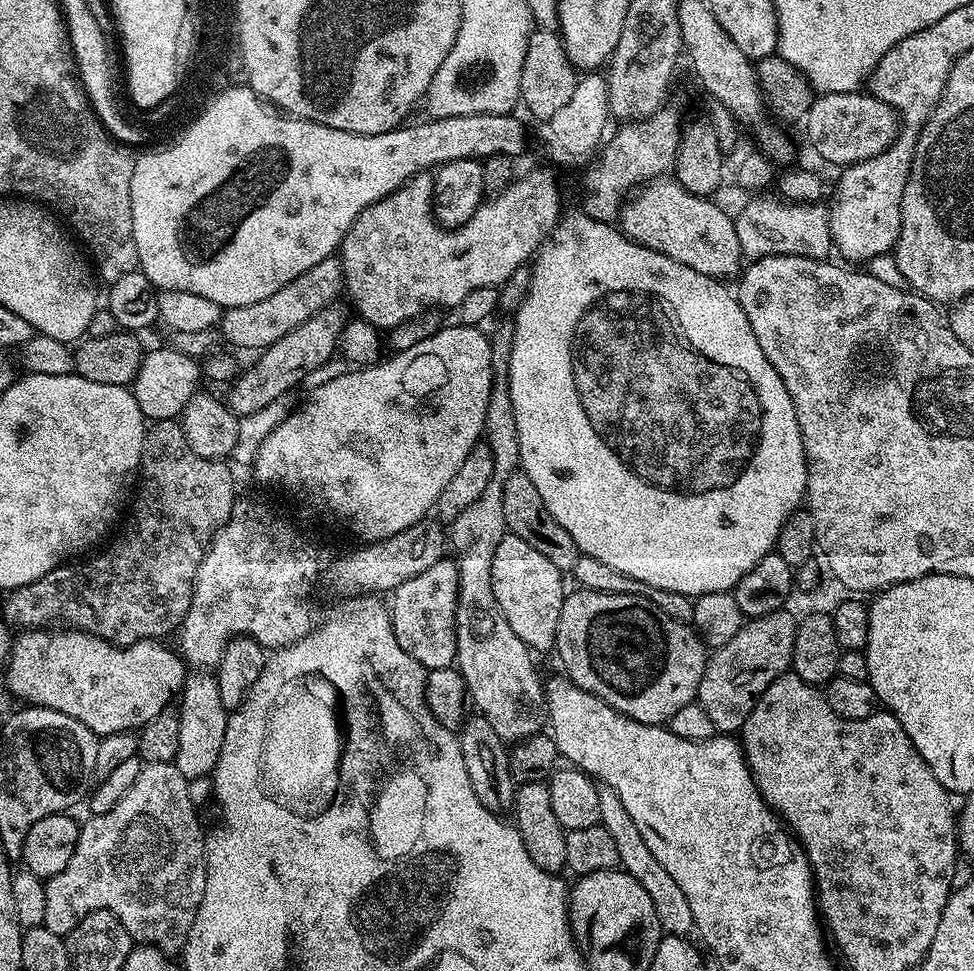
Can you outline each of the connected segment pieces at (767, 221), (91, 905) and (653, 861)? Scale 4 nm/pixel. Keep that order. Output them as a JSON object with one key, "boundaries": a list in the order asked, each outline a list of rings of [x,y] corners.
{"boundaries":[[[[773,196],[752,200],[740,213],[735,213],[736,233],[741,253],[749,261],[778,254],[828,260],[834,252],[830,222],[828,221],[828,208],[820,202],[793,204],[783,198]]],[[[175,763],[171,764],[144,764],[138,774],[138,782],[122,794],[118,806],[114,810],[106,810],[106,814],[97,816],[89,815],[88,821],[80,824],[78,834],[78,846],[74,848],[74,854],[70,862],[66,864],[66,870],[62,874],[54,874],[45,883],[46,890],[46,918],[43,926],[46,930],[60,937],[66,938],[78,926],[82,918],[86,918],[91,912],[97,912],[105,908],[110,910],[126,926],[126,930],[132,935],[133,941],[144,946],[159,948],[165,954],[172,954],[172,951],[183,949],[184,941],[188,938],[188,931],[194,926],[194,918],[198,914],[198,906],[202,902],[202,894],[206,890],[206,878],[208,877],[208,858],[206,855],[206,832],[200,829],[200,820],[196,817],[196,808],[192,805],[192,792],[190,781],[177,770]]],[[[603,786],[598,787],[597,792],[601,810],[599,825],[606,830],[606,834],[610,834],[610,838],[614,838],[614,847],[620,859],[619,867],[630,873],[638,886],[650,894],[650,902],[654,902],[654,914],[658,914],[661,929],[670,936],[687,937],[688,931],[691,933],[694,928],[694,914],[690,914],[690,902],[686,902],[686,894],[682,894],[678,882],[674,882],[674,877],[658,863],[658,858],[654,858],[638,826],[634,826],[634,818],[630,818],[626,806],[622,806],[622,798],[618,798],[614,790]]]]}

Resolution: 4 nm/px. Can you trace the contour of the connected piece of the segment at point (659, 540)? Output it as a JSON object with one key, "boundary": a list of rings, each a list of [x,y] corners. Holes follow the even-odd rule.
{"boundary":[[[579,214],[579,215],[580,215],[580,216],[576,216],[576,217],[574,217],[574,218],[573,218],[573,220],[568,220],[568,221],[566,221],[566,220],[567,220],[567,219],[565,219],[565,220],[564,220],[564,221],[563,221],[563,222],[560,222],[560,223],[557,223],[557,225],[556,225],[556,227],[555,227],[555,228],[553,228],[553,229],[552,229],[552,231],[551,231],[551,233],[550,233],[550,235],[549,235],[549,236],[548,236],[548,237],[547,237],[547,239],[545,239],[545,241],[544,241],[544,243],[543,243],[543,245],[542,245],[542,247],[541,247],[541,248],[540,248],[540,249],[539,249],[539,252],[538,252],[538,255],[537,255],[537,256],[536,256],[536,257],[535,257],[535,260],[534,260],[534,263],[533,263],[533,264],[532,264],[532,265],[531,265],[531,268],[530,268],[530,271],[531,271],[531,273],[532,273],[532,281],[531,281],[531,282],[530,282],[530,286],[529,286],[529,287],[528,287],[528,293],[527,293],[527,294],[526,294],[526,298],[525,298],[525,299],[524,299],[524,300],[523,300],[523,302],[522,302],[522,303],[521,303],[521,304],[520,304],[520,307],[519,307],[519,308],[517,308],[517,309],[516,309],[516,311],[515,311],[515,313],[514,313],[514,338],[513,338],[513,339],[512,339],[512,353],[511,353],[511,354],[510,354],[510,362],[509,362],[509,363],[508,363],[508,393],[509,393],[509,394],[510,394],[510,402],[511,402],[511,403],[512,403],[512,405],[513,405],[513,406],[514,406],[514,422],[515,422],[515,423],[516,423],[516,425],[517,425],[517,426],[518,426],[518,446],[519,446],[519,447],[520,447],[520,468],[521,468],[521,469],[522,469],[522,470],[523,470],[523,471],[524,471],[524,472],[525,472],[525,474],[526,474],[526,475],[528,475],[528,477],[529,477],[529,478],[530,478],[530,482],[534,482],[534,490],[538,490],[538,494],[542,494],[542,502],[546,502],[546,510],[550,510],[550,514],[551,514],[551,515],[552,515],[552,517],[553,517],[553,518],[554,518],[554,519],[555,519],[555,520],[556,520],[556,521],[558,521],[558,523],[560,523],[560,525],[561,525],[561,526],[562,526],[562,530],[566,530],[566,534],[570,534],[570,538],[574,538],[574,542],[575,542],[575,543],[576,543],[576,545],[577,545],[577,546],[578,546],[578,550],[579,550],[579,551],[580,551],[580,552],[581,552],[581,554],[583,554],[583,555],[586,555],[586,556],[593,556],[593,557],[594,557],[594,558],[598,558],[598,562],[606,562],[606,566],[612,566],[612,567],[613,567],[613,568],[614,568],[614,570],[618,570],[618,571],[619,571],[619,572],[621,572],[621,573],[622,573],[622,574],[626,574],[626,575],[627,575],[627,576],[629,576],[629,577],[630,577],[630,578],[638,578],[638,582],[646,582],[646,586],[658,586],[658,590],[670,590],[670,591],[671,591],[671,592],[673,592],[673,593],[674,593],[674,594],[682,594],[682,595],[683,595],[683,596],[691,596],[691,597],[693,597],[693,598],[697,598],[697,597],[699,597],[699,596],[702,596],[702,595],[706,595],[706,594],[718,594],[718,593],[719,593],[719,592],[729,592],[729,593],[731,593],[731,592],[732,592],[732,591],[733,591],[733,589],[735,589],[735,587],[736,587],[736,584],[737,584],[737,583],[738,583],[738,582],[742,582],[742,578],[746,578],[746,574],[750,574],[750,570],[754,570],[754,566],[758,566],[758,562],[762,562],[762,558],[766,558],[766,557],[767,557],[767,556],[768,556],[768,555],[770,555],[770,553],[771,553],[771,552],[772,552],[772,551],[773,551],[773,549],[775,549],[775,546],[776,546],[776,539],[777,539],[777,538],[778,538],[778,534],[779,534],[779,533],[780,533],[780,531],[781,531],[781,530],[782,530],[782,526],[783,526],[783,525],[784,525],[784,521],[785,521],[785,520],[787,520],[787,519],[788,519],[788,517],[789,517],[789,515],[790,515],[790,514],[791,514],[791,513],[793,513],[793,512],[795,512],[795,511],[797,511],[797,509],[799,509],[799,508],[800,508],[800,507],[801,507],[801,505],[803,505],[803,504],[804,504],[804,503],[805,503],[805,500],[806,500],[806,493],[807,493],[807,491],[808,491],[808,464],[807,464],[807,462],[805,462],[805,461],[804,461],[804,447],[803,447],[803,446],[802,446],[802,434],[801,434],[801,433],[800,433],[800,427],[799,427],[799,426],[798,426],[798,414],[797,414],[797,413],[796,413],[796,411],[795,411],[795,410],[794,410],[794,402],[793,402],[793,401],[792,401],[792,399],[791,399],[791,398],[790,398],[790,394],[789,394],[789,393],[788,393],[788,391],[787,391],[787,390],[786,390],[786,386],[785,386],[785,385],[784,385],[784,383],[783,383],[783,382],[782,382],[782,378],[781,378],[781,377],[780,377],[780,375],[779,375],[779,374],[778,374],[778,370],[774,370],[774,366],[770,366],[770,362],[769,362],[769,361],[768,361],[768,359],[767,359],[767,358],[766,358],[766,354],[762,354],[762,346],[758,346],[758,338],[757,338],[757,337],[755,337],[755,336],[754,336],[754,330],[750,330],[750,322],[749,322],[749,321],[748,321],[748,319],[747,319],[747,318],[746,318],[746,314],[745,314],[745,313],[744,313],[744,311],[743,311],[743,310],[742,310],[742,306],[741,306],[741,305],[740,305],[740,302],[739,302],[739,300],[737,300],[737,299],[736,299],[736,297],[735,297],[735,295],[733,295],[733,293],[732,293],[732,292],[731,292],[731,291],[729,291],[729,289],[728,289],[728,292],[727,292],[727,290],[726,290],[726,289],[724,289],[724,287],[725,287],[725,285],[724,285],[724,284],[723,284],[723,283],[721,283],[721,281],[719,281],[719,280],[715,280],[715,279],[714,279],[714,277],[713,277],[713,276],[707,276],[707,275],[706,275],[706,274],[698,274],[698,270],[690,270],[690,266],[682,266],[682,262],[674,262],[674,258],[666,258],[666,254],[658,254],[658,253],[657,253],[657,252],[655,252],[655,251],[654,251],[654,250],[650,250],[650,249],[649,249],[649,248],[647,248],[647,247],[646,247],[646,246],[642,246],[642,245],[641,245],[641,244],[636,244],[636,243],[634,243],[634,242],[633,242],[633,241],[632,241],[632,240],[631,240],[631,238],[629,238],[629,237],[628,237],[628,236],[626,236],[626,235],[624,235],[624,233],[623,233],[623,232],[621,232],[621,231],[620,231],[620,229],[619,229],[619,227],[616,227],[616,226],[613,226],[613,225],[612,225],[612,224],[611,224],[611,223],[608,223],[608,222],[597,222],[597,220],[596,220],[596,219],[595,219],[595,218],[593,218],[593,217],[592,217],[592,216],[590,216],[590,215],[587,215],[587,214]],[[636,452],[688,452],[688,456],[668,456],[668,468],[664,468],[664,464],[660,464],[660,468],[656,468],[656,472],[660,472],[660,476],[636,476]]]}

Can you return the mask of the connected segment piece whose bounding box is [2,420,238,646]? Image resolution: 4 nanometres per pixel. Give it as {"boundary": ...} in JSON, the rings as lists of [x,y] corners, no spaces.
{"boundary":[[[176,420],[155,421],[144,434],[144,449],[142,450],[140,471],[138,473],[140,481],[138,487],[135,489],[134,499],[130,504],[130,511],[127,513],[127,516],[129,515],[128,521],[126,521],[127,516],[123,521],[123,524],[125,524],[124,529],[120,532],[120,537],[118,537],[105,552],[97,551],[95,554],[92,554],[97,554],[97,556],[89,555],[87,558],[84,558],[89,558],[89,560],[81,559],[79,562],[62,564],[59,568],[50,570],[50,574],[46,574],[42,578],[38,578],[26,586],[11,589],[11,591],[7,593],[8,601],[4,604],[4,613],[2,613],[3,619],[12,626],[16,626],[16,623],[20,623],[21,625],[19,627],[24,630],[35,630],[41,626],[51,625],[51,620],[65,620],[65,622],[68,623],[65,625],[67,625],[69,629],[89,632],[91,636],[97,636],[103,640],[108,640],[111,644],[118,644],[121,646],[133,644],[139,640],[164,638],[167,632],[175,633],[190,610],[190,598],[192,597],[192,591],[196,585],[196,575],[202,566],[202,558],[208,552],[208,547],[212,545],[212,539],[215,538],[216,532],[231,518],[232,507],[235,506],[238,499],[236,484],[232,481],[232,472],[226,465],[227,463],[225,463],[224,460],[207,460],[198,454],[194,454],[194,450],[190,450],[190,442],[186,442],[183,427],[181,427]]]}

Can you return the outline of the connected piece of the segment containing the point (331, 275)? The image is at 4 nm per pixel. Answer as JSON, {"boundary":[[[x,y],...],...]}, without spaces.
{"boundary":[[[335,255],[328,256],[318,266],[306,270],[306,274],[298,274],[294,282],[286,282],[282,290],[270,294],[270,298],[262,298],[262,302],[250,302],[250,306],[234,306],[223,309],[218,325],[219,332],[224,336],[224,343],[236,348],[269,348],[278,338],[286,338],[290,330],[302,326],[314,314],[337,303],[336,295],[342,292],[346,281],[344,267]]]}

